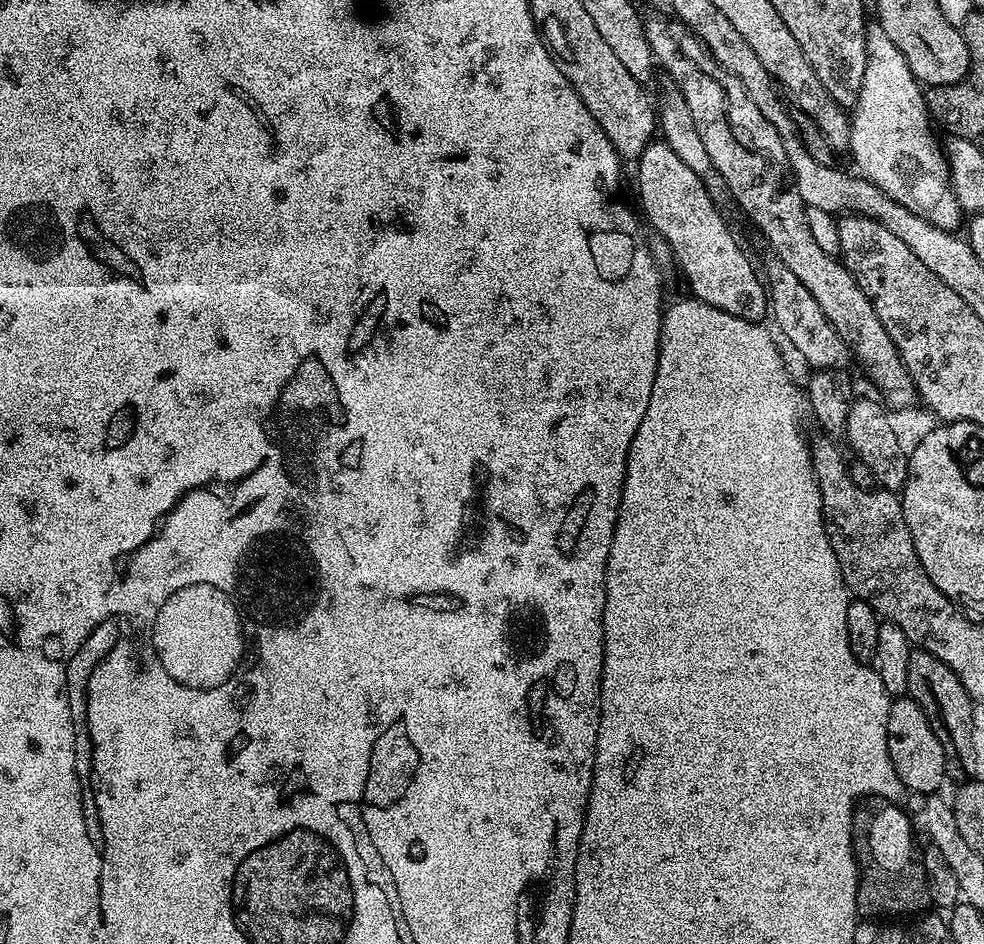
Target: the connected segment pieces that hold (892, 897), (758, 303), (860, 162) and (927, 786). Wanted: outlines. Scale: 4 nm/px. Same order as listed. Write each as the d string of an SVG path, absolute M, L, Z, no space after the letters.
M874 796L865 799L863 802L857 803L852 814L852 851L856 854L856 867L860 877L860 885L856 887L856 910L861 917L864 918L908 918L911 912L919 910L923 904L929 903L928 891L926 890L926 878L924 877L924 865L922 863L921 853L916 852L916 844L912 841L912 824L908 821L906 813L900 809L893 801L884 800L880 796Z
M650 142L640 155L636 168L636 192L640 195L639 211L644 211L643 219L656 227L655 235L659 239L668 243L668 250L671 259L676 260L680 267L680 272L684 275L684 280L688 283L688 288L695 299L706 302L718 310L726 310L726 314L734 314L738 318L746 318L757 322L763 321L770 312L770 301L766 291L765 281L761 273L756 273L754 265L748 261L746 253L740 249L740 244L736 241L734 233L728 229L728 224L724 221L721 209L715 200L710 198L704 181L690 166L686 166L674 150L663 142Z
M878 22L869 23L866 28L866 74L862 74L856 106L850 112L850 142L847 151L852 152L852 160L857 168L855 171L898 206L918 214L918 218L933 224L935 228L955 233L962 209L952 189L952 179L948 177L948 162L942 144L936 141L932 128L934 124L928 114L922 85L910 70L902 50L898 50L898 46L886 38L886 30L882 30Z
M896 698L888 705L886 718L886 746L890 750L890 762L909 793L936 794L941 791L948 770L948 757L944 755L942 742L930 726L924 708L911 698Z

